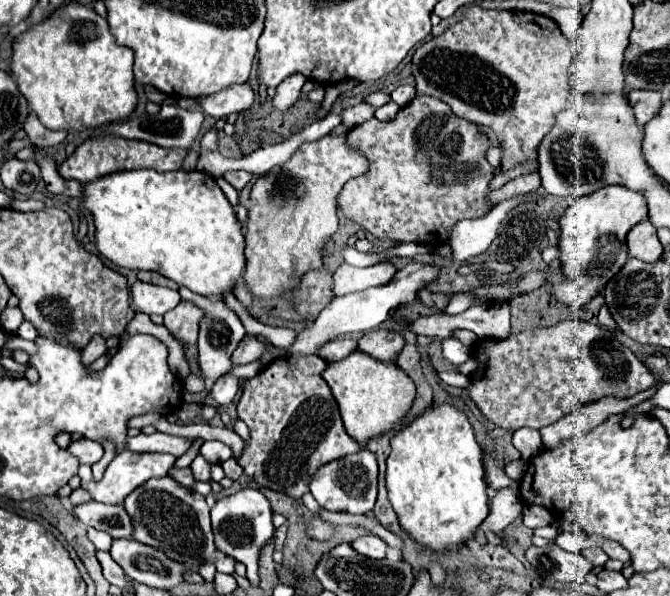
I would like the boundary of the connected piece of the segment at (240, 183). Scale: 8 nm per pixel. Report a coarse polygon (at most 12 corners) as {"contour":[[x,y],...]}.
{"contour":[[228,171],[224,177],[236,191],[242,191],[252,173]]}

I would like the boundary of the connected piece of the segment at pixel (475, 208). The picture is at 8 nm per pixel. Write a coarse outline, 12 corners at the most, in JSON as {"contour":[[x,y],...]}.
{"contour":[[444,101],[348,131],[370,163],[338,207],[442,245],[492,209],[492,147]]}

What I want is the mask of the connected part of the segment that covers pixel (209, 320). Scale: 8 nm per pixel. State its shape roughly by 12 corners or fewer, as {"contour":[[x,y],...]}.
{"contour":[[180,287],[180,297],[204,309],[198,337],[202,393],[183,394],[202,403],[228,371],[246,335],[224,301],[210,301]]}

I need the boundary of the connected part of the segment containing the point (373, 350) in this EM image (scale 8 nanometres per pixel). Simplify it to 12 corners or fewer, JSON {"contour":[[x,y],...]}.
{"contour":[[368,331],[358,349],[378,361],[394,361],[404,345],[400,331]]}

